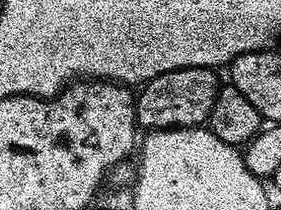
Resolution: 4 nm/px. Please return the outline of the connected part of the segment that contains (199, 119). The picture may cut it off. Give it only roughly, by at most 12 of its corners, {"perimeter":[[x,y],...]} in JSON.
{"perimeter":[[182,67],[135,94],[144,131],[203,126],[217,70]]}

